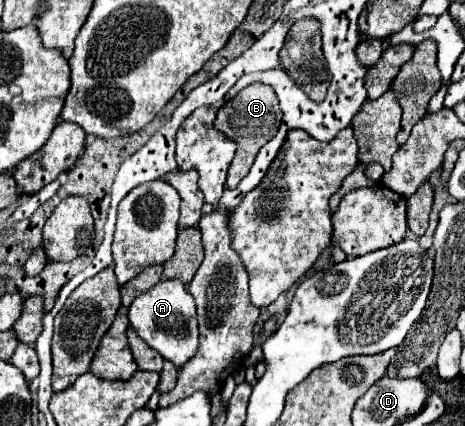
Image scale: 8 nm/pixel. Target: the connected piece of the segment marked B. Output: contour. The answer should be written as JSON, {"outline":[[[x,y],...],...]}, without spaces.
{"outline":[[[251,83],[245,89],[241,89],[233,99],[229,99],[219,111],[217,111],[217,119],[213,123],[217,127],[217,131],[221,131],[223,135],[229,135],[229,139],[235,141],[237,151],[235,151],[235,159],[229,167],[229,175],[227,175],[227,189],[235,189],[237,183],[249,173],[249,167],[253,165],[253,159],[257,155],[257,151],[277,133],[279,125],[281,125],[281,109],[279,109],[279,101],[273,93],[273,89],[265,83]]]}

